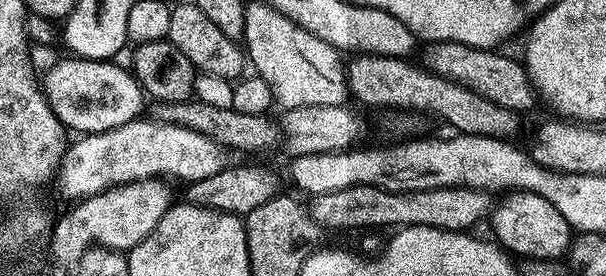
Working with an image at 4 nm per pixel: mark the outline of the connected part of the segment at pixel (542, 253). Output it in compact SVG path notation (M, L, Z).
M516 191L505 196L502 204L495 206L492 211L494 219L493 238L511 256L523 255L523 260L552 259L561 260L571 249L572 228L560 212L544 197L531 191Z

